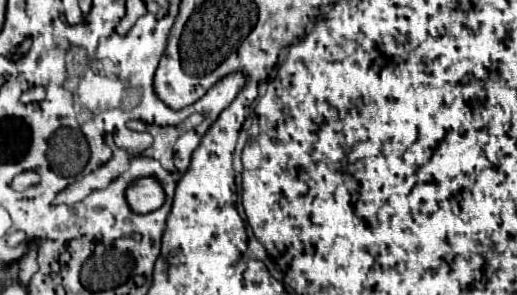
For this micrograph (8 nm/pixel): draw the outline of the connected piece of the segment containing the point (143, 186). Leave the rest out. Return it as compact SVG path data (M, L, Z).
M141 177L135 179L127 191L125 191L129 209L133 213L145 215L151 213L155 209L159 209L165 203L165 191L161 187L161 183L155 177Z

